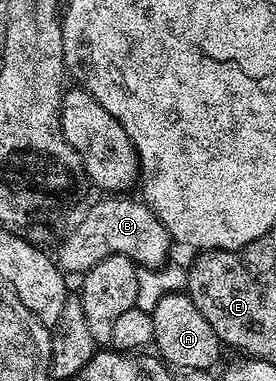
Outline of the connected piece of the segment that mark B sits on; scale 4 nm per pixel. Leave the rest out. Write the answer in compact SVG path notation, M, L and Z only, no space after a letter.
M110 195L107 201L98 201L78 221L78 226L62 241L56 252L56 260L67 274L81 275L86 273L100 259L108 259L108 255L124 255L134 260L139 267L157 267L167 264L172 246L169 231L160 223L160 219L141 199L122 201L121 196Z

